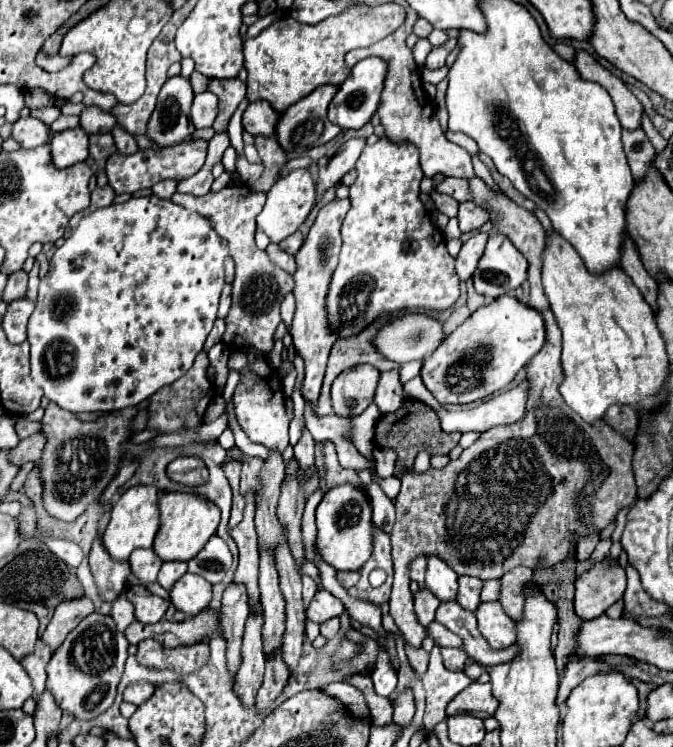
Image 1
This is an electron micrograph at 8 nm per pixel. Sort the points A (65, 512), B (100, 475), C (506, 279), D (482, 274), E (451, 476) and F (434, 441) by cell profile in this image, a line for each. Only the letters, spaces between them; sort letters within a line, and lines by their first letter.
A B
C D
E
F

